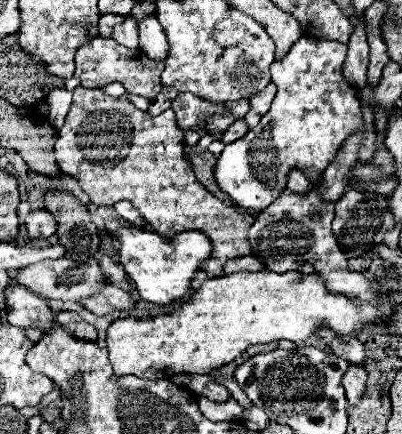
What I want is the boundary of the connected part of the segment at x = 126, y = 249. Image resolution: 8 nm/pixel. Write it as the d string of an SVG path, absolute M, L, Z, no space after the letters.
M108 217L104 221L104 231L120 239L118 263L124 267L128 277L134 281L138 295L144 301L158 303L158 305L168 305L176 299L182 299L188 293L192 275L198 271L198 267L204 261L208 261L210 249L212 249L204 233L186 231L186 233L178 233L172 241L166 241L154 231L142 231L128 223L118 225L118 217Z

